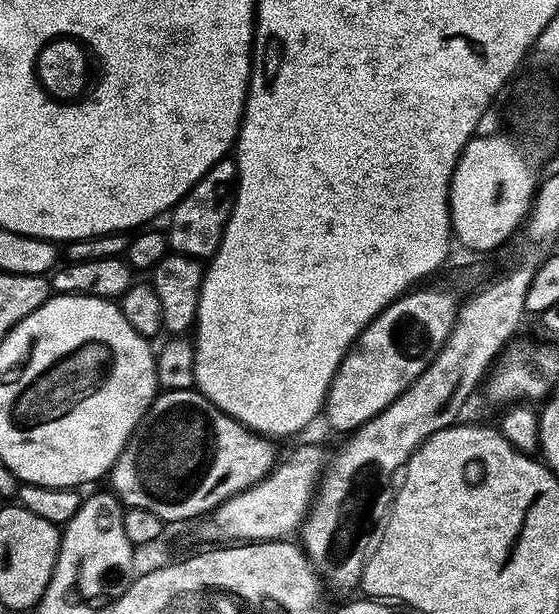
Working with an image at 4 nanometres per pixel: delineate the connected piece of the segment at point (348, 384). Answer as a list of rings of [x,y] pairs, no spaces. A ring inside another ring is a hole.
[[[444,289],[414,290],[395,300],[378,317],[366,327],[351,353],[342,363],[338,377],[330,388],[330,397],[326,399],[324,409],[325,419],[330,419],[330,424],[338,432],[350,434],[368,421],[376,418],[386,408],[398,401],[402,395],[434,364],[434,359],[442,352],[443,346],[448,342],[454,327],[458,322],[460,300]]]

